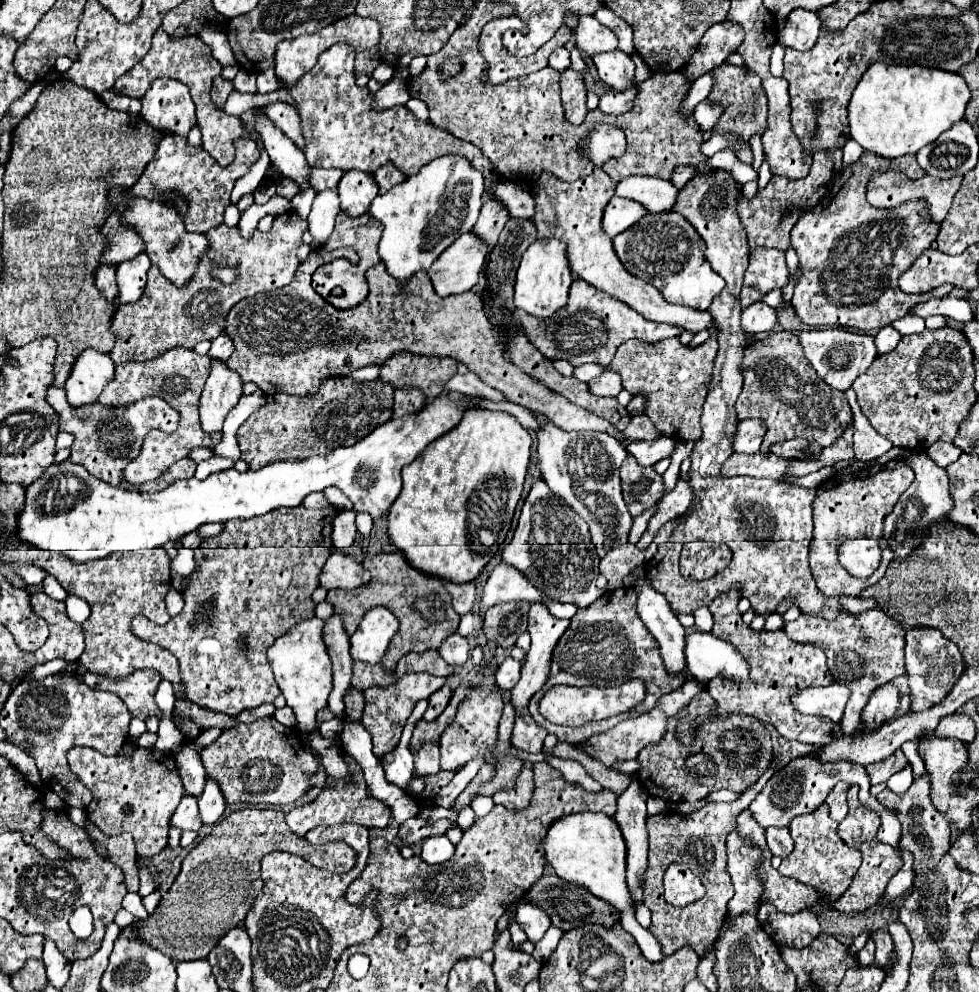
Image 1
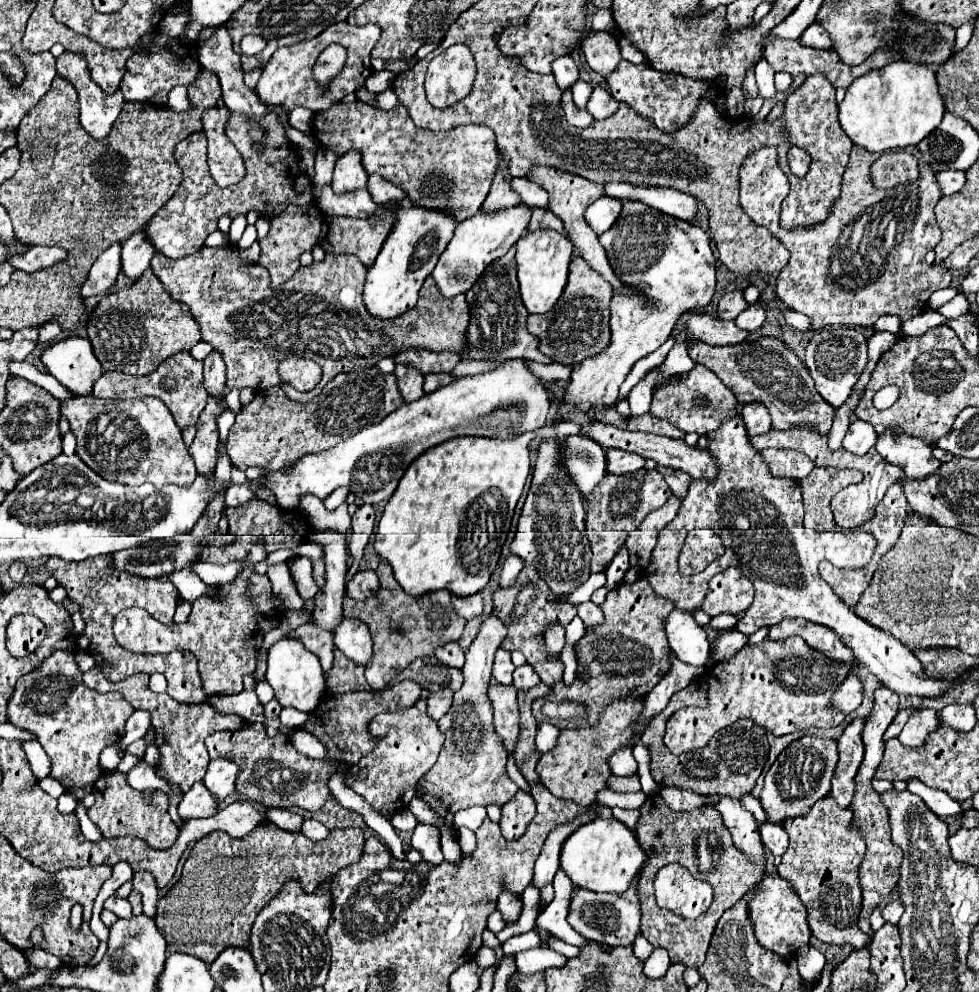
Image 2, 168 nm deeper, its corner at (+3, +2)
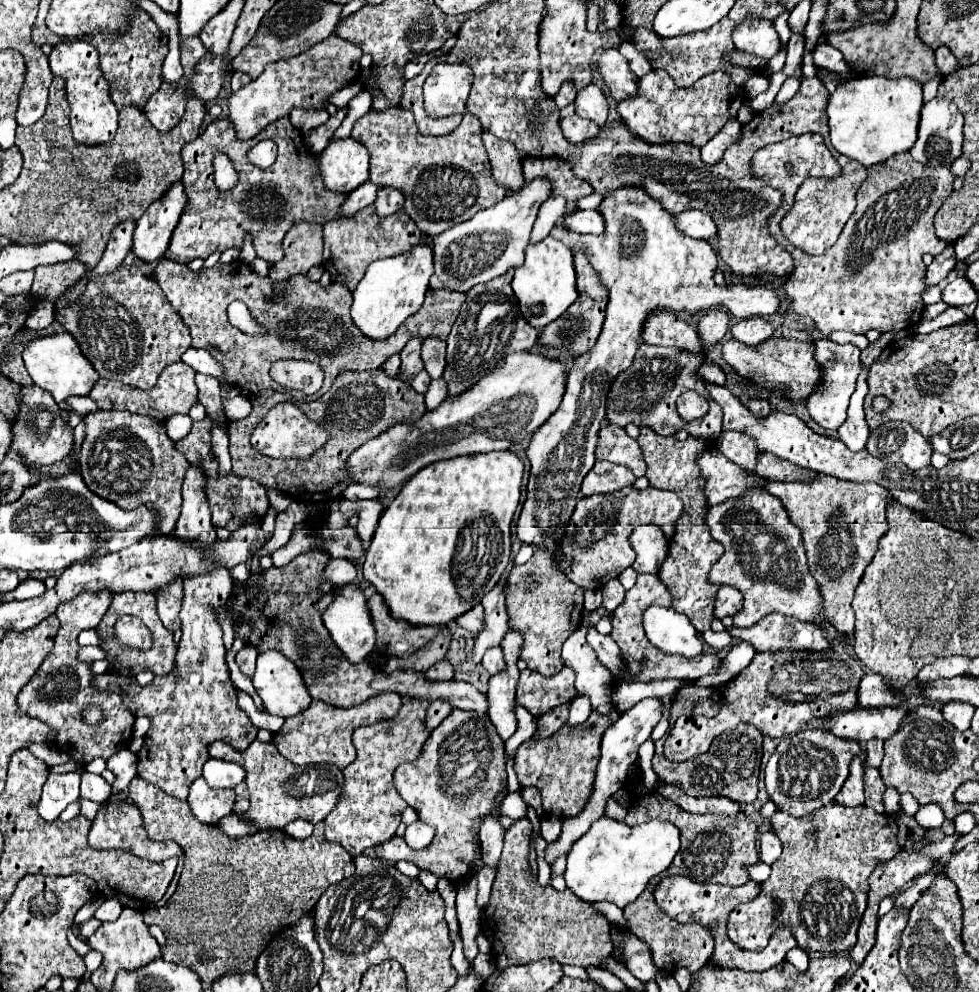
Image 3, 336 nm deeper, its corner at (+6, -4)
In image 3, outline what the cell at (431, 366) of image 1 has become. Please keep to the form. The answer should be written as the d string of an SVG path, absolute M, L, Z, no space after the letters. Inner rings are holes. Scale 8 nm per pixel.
M427 338L421 352L425 370L431 378L441 378L445 370L445 342L439 338Z

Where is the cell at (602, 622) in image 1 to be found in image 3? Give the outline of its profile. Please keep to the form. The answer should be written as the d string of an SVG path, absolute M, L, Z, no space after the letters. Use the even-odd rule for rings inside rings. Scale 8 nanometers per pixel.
M643 574L637 576L637 584L625 592L625 600L623 604L613 612L613 630L611 630L611 638L617 642L619 650L621 650L621 658L625 662L625 672L621 674L621 680L627 682L651 682L651 680L667 680L667 679L694 679L701 678L705 674L711 674L719 668L721 660L707 652L701 654L693 660L681 658L681 656L669 656L662 653L661 650L655 648L647 638L645 638L645 630L641 626L641 618L643 612L649 606L672 606L672 596L669 590L665 588L665 584L659 580L657 574Z

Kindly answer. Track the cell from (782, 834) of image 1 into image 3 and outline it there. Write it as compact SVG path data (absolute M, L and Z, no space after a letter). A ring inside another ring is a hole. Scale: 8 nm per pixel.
M769 830L769 832L761 834L761 838L759 838L759 858L761 858L761 862L773 864L781 856L781 850L783 850L783 846L781 846L775 832Z

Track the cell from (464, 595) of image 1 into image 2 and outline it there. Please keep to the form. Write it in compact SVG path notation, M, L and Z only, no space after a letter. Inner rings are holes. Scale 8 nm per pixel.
M474 594L474 596L466 596L466 598L452 598L454 610L458 616L462 616L464 620L472 620L476 616L482 614L482 596Z

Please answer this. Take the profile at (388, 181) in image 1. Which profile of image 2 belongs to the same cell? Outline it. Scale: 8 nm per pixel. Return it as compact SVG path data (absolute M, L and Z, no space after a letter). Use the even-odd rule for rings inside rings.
M372 174L368 182L368 190L372 194L372 200L376 204L386 204L386 202L400 202L406 198L406 192L394 186L392 182L384 180L380 174Z

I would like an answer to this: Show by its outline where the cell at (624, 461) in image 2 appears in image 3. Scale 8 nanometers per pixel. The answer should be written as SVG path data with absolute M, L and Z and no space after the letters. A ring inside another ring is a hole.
M597 460L581 484L581 494L589 496L589 494L613 492L633 482L635 482L635 474L629 468L613 464L613 462Z

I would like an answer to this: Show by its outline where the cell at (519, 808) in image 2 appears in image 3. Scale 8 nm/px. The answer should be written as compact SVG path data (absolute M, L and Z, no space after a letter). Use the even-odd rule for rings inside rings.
M515 820L505 832L505 846L499 860L497 878L491 890L491 902L483 910L481 932L491 942L497 968L511 964L529 964L535 960L557 960L559 964L599 966L603 958L611 956L611 942L607 938L607 918L593 910L573 892L557 892L551 886L541 888L531 876L527 862L529 854L529 820Z

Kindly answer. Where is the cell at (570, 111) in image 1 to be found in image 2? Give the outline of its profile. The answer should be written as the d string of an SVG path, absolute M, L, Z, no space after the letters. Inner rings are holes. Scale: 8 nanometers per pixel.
M566 90L562 94L562 108L564 108L564 114L566 114L566 120L576 126L576 128L586 128L592 124L592 116L584 110L584 108L576 108L576 104L572 102L572 92Z

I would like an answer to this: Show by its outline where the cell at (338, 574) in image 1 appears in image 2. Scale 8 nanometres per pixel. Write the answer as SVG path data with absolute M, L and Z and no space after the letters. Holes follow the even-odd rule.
M372 570L366 572L358 572L354 578L350 578L346 582L346 594L354 600L368 600L372 596L376 596L376 592L380 590L378 586L378 576Z

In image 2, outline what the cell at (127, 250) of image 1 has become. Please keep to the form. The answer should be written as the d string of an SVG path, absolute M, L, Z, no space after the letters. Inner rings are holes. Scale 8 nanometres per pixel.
M268 110L268 116L264 116L260 124L252 124L244 114L230 112L225 130L228 139L246 160L248 170L244 180L236 186L220 188L212 180L206 164L206 134L202 130L182 140L174 150L174 156L184 172L184 180L176 194L146 224L146 234L150 242L156 246L158 252L162 252L168 258L184 258L202 248L208 234L216 230L218 218L224 214L236 218L238 214L246 216L250 210L256 210L260 218L272 222L272 218L284 212L284 208L288 208L290 204L308 206L314 202L312 178L306 172L302 172L300 154L286 136L286 130L278 120L276 110ZM252 140L264 142L266 148L262 154L252 148Z

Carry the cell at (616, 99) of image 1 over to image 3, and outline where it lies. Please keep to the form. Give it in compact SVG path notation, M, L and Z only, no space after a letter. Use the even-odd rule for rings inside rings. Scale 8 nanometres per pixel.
M595 84L585 86L585 90L579 90L579 94L575 98L575 112L581 118L589 118L597 126L603 126L607 122L607 110L609 110L607 100Z

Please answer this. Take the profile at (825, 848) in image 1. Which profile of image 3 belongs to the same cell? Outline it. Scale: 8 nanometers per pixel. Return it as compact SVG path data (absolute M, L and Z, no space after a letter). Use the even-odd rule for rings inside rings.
M829 802L827 806L821 806L819 812L807 814L805 818L793 818L785 812L775 812L771 816L771 828L783 844L783 854L771 866L771 878L763 882L761 894L755 900L737 906L737 910L729 914L729 938L745 950L763 950L771 932L777 926L787 926L795 934L799 948L805 952L829 954L851 950L857 942L857 928L867 904L867 878L879 860L889 860L901 850L897 846L897 824L893 818L877 814L865 806L849 808ZM773 902L781 902L779 916L773 916L771 912Z

